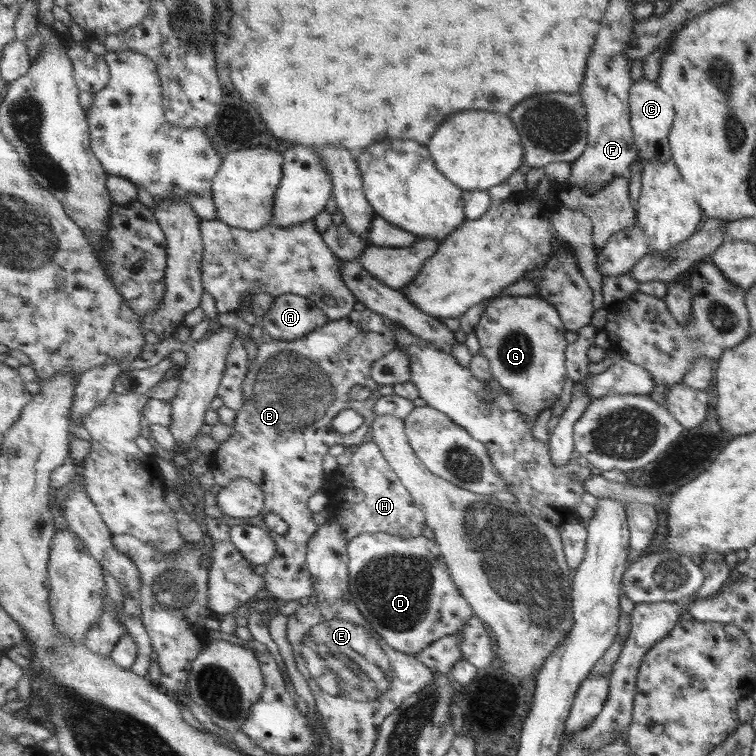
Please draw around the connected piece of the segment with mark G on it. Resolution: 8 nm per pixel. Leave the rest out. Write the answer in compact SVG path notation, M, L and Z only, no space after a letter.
M497 296L489 302L474 330L480 344L479 353L489 359L493 379L497 379L511 394L511 398L515 398L515 404L523 416L531 422L537 422L539 412L550 409L559 400L569 377L565 368L565 346L569 346L565 340L568 331L566 324L555 306L537 296Z

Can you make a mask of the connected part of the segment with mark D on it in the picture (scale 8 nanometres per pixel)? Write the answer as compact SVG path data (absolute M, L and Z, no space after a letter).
M361 534L348 542L348 554L355 603L371 628L395 650L417 656L433 642L463 630L476 615L455 585L435 538Z

